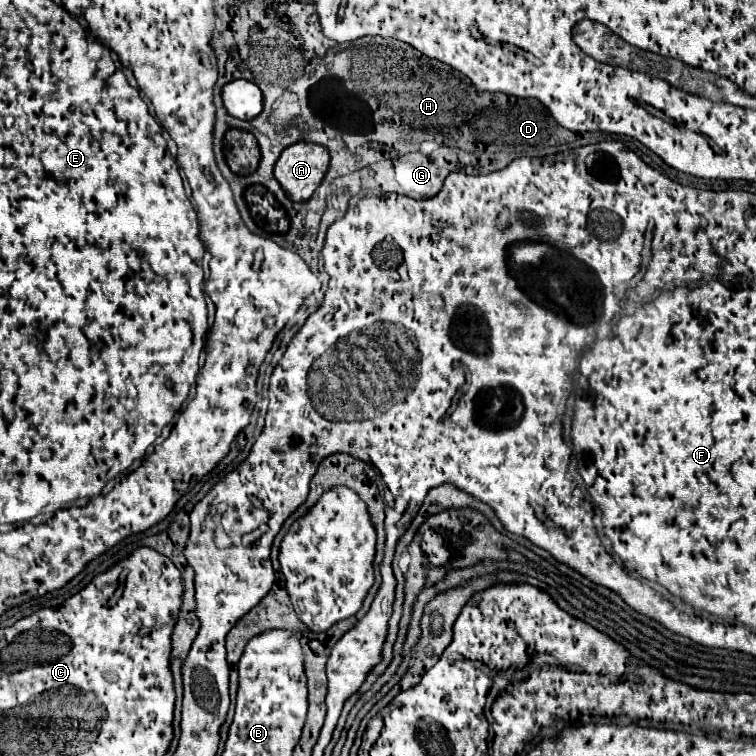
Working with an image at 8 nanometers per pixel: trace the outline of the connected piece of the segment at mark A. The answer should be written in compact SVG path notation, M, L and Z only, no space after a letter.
M298 141L290 145L274 165L274 177L292 201L308 201L328 171L326 147Z

